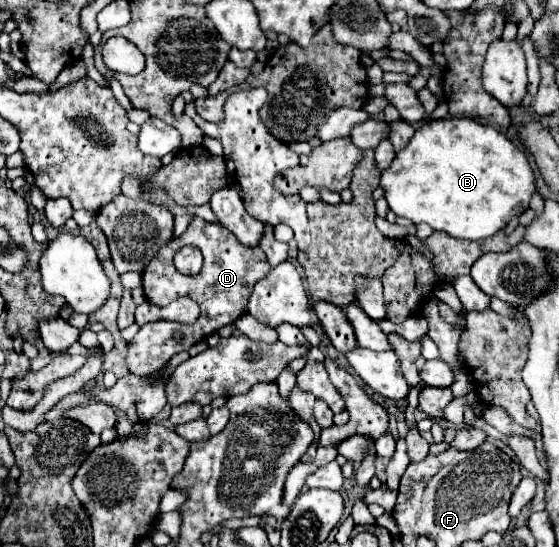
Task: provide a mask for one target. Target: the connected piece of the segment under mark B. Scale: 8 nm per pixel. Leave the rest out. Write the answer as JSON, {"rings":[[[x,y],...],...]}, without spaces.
{"rings":[[[444,118],[424,122],[410,142],[396,152],[392,164],[380,172],[380,188],[396,216],[404,216],[414,224],[428,224],[450,236],[466,240],[482,240],[504,228],[512,216],[528,208],[534,188],[534,170],[526,156],[496,128],[480,124],[474,118]]]}

